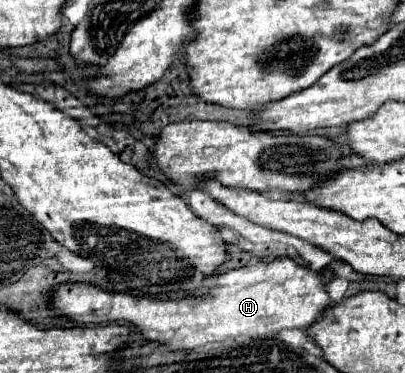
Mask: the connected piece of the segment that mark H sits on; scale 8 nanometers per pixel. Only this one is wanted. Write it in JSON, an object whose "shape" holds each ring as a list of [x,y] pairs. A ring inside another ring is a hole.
{"shape":[[[277,257],[269,263],[257,261],[241,269],[227,271],[217,277],[215,287],[203,295],[203,297],[185,297],[181,301],[155,301],[149,297],[133,297],[123,293],[107,293],[99,287],[93,287],[89,283],[77,283],[75,285],[63,285],[57,287],[57,295],[53,295],[53,307],[57,315],[65,315],[79,323],[109,323],[109,321],[129,321],[139,327],[139,331],[149,341],[161,341],[167,343],[171,349],[199,349],[209,343],[219,343],[229,337],[273,337],[275,333],[283,329],[293,327],[311,327],[317,317],[323,315],[325,309],[333,307],[335,301],[331,301],[327,293],[327,281],[331,277],[329,269],[311,269],[299,265],[291,257]]]}

